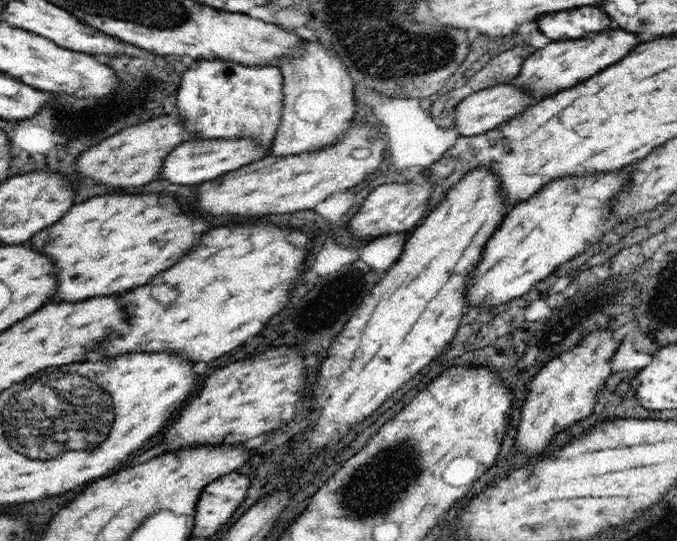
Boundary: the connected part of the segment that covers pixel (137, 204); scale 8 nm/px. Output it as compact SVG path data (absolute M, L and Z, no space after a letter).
M104 194L82 204L74 204L56 224L52 224L52 228L44 228L40 234L32 236L30 244L34 250L44 252L52 262L56 262L58 290L52 302L82 302L86 298L122 294L130 288L148 284L156 272L168 270L176 264L208 228L210 224L206 224L200 214L190 212L190 208L182 208L180 202L170 196Z

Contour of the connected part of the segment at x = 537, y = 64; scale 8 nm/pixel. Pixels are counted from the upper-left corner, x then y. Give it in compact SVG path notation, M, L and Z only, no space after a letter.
M606 28L604 32L600 32L594 38L550 42L550 44L546 44L546 48L536 50L534 54L530 54L524 60L524 64L520 68L520 78L522 78L520 88L524 88L532 98L552 96L552 94L556 94L556 92L560 92L564 88L576 86L576 84L584 82L586 78L598 74L600 70L616 64L636 44L638 44L638 36L636 34L624 32L624 30L616 30L616 28Z

